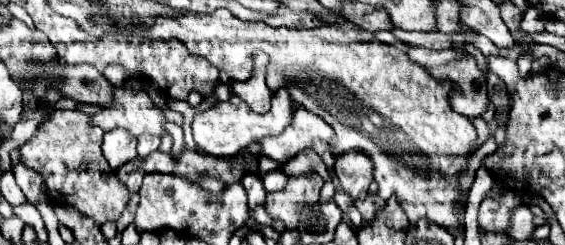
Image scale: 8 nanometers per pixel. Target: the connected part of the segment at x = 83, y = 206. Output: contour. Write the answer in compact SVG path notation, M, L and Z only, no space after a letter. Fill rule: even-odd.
M57 110L51 120L43 122L35 136L21 146L21 162L35 168L45 184L47 194L53 204L75 206L81 214L103 224L117 220L129 200L129 190L119 182L117 172L107 166L107 160L101 154L103 130L93 128L91 114L79 110ZM63 114L67 114L67 128L63 126Z

